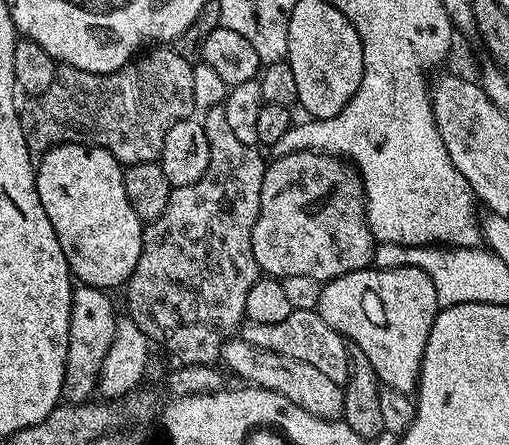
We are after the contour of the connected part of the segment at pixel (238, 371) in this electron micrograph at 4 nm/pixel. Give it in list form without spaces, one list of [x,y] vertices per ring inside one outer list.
[[[233,336],[222,344],[219,362],[226,371],[229,369],[235,377],[242,378],[242,383],[258,386],[267,392],[279,392],[279,396],[291,400],[291,404],[299,404],[299,408],[303,408],[303,412],[311,412],[311,416],[341,418],[342,387],[304,360],[291,360],[291,356],[279,356],[279,352],[255,348],[240,336]]]

